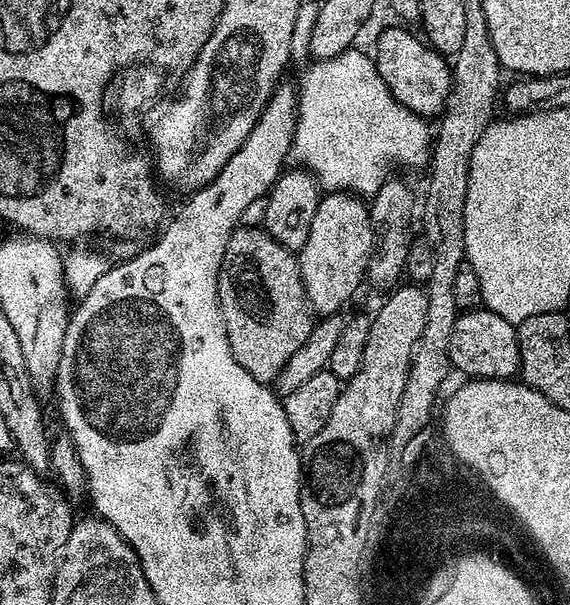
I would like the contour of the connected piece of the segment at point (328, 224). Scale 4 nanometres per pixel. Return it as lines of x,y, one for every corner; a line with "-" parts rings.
328,192
321,195
318,210
314,210
314,222
310,222
310,235
306,237
306,246
298,253
300,277
308,307
317,317
335,316
340,307
365,283
368,264
373,258
376,235
370,222
370,208
361,197
347,192

